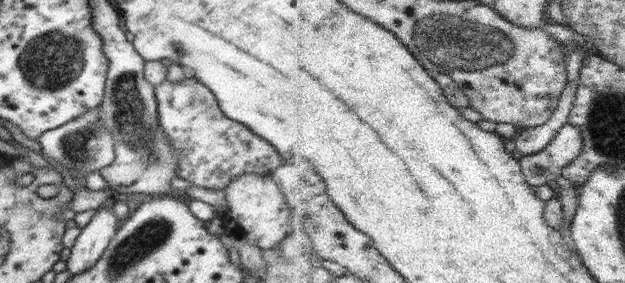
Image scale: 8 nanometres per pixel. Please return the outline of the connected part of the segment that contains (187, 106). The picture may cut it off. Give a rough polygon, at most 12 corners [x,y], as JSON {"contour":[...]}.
{"contour":[[187,73],[155,87],[178,176],[225,189],[279,152]]}

